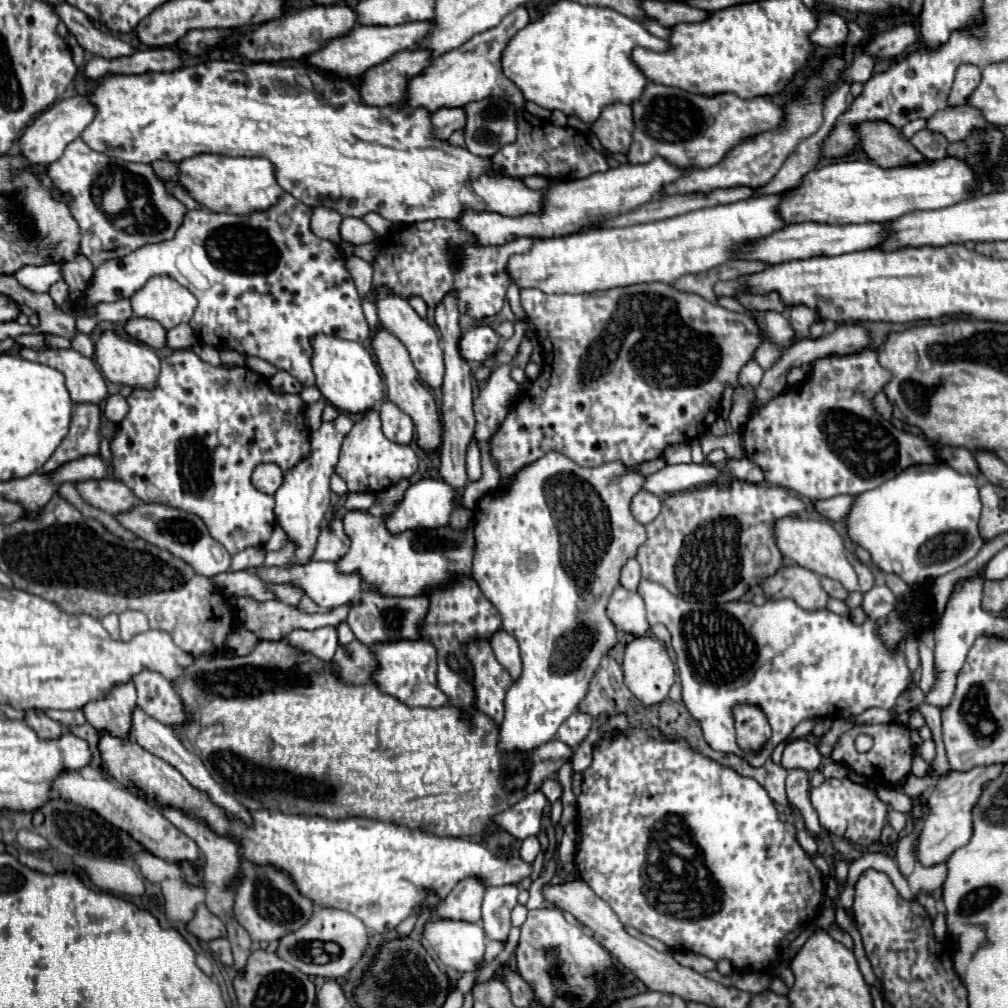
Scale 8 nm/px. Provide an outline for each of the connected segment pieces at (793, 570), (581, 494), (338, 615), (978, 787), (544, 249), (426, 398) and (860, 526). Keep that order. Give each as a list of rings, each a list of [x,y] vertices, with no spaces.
[[[802,566],[780,568],[762,588],[770,600],[794,598],[794,602],[808,612],[824,610],[828,602],[828,594],[824,594],[820,586],[820,576]]]
[[[552,452],[552,454],[546,454],[544,458],[540,458],[538,462],[534,462],[532,466],[528,466],[528,470],[520,470],[520,478],[516,478],[516,486],[512,486],[512,490],[508,490],[508,494],[490,492],[480,500],[480,504],[474,512],[478,524],[476,524],[476,558],[474,558],[474,566],[472,566],[472,578],[478,582],[482,594],[500,612],[502,628],[512,632],[514,638],[518,640],[520,656],[522,656],[522,674],[510,686],[506,700],[504,700],[506,714],[504,714],[504,722],[502,722],[502,730],[500,730],[500,748],[502,750],[520,750],[522,754],[528,754],[528,750],[552,740],[556,736],[556,730],[560,728],[560,724],[572,712],[576,712],[576,706],[584,698],[584,694],[588,690],[588,682],[590,682],[592,674],[598,670],[602,656],[606,656],[610,652],[610,648],[614,648],[618,644],[616,628],[606,614],[606,606],[608,606],[608,600],[610,600],[610,594],[614,592],[614,588],[620,586],[622,566],[626,564],[626,560],[636,558],[638,548],[646,542],[646,528],[632,516],[632,508],[630,508],[632,498],[642,490],[644,482],[646,482],[646,476],[642,476],[642,474],[626,474],[622,462],[604,462],[594,468],[584,468],[584,466],[578,466],[576,462],[572,462],[568,456],[564,456],[560,452]]]
[[[236,598],[234,600],[234,608],[236,608],[236,616],[242,622],[244,628],[248,628],[250,632],[254,632],[258,636],[258,640],[278,640],[280,636],[292,632],[292,630],[316,630],[320,626],[334,626],[344,622],[344,606],[338,606],[326,614],[306,614],[296,606],[288,606],[280,600],[272,600],[272,602],[256,602],[254,598]]]
[[[990,764],[990,766],[976,766],[968,772],[948,772],[944,778],[940,778],[928,798],[930,814],[922,822],[916,858],[924,866],[940,864],[950,858],[954,850],[964,846],[972,838],[972,810],[984,790],[984,786],[992,780],[996,780],[1002,774],[1004,764]]]
[[[782,194],[776,196],[762,196],[762,198],[748,198],[734,204],[720,204],[712,208],[694,210],[676,218],[658,220],[650,224],[636,224],[626,228],[602,228],[602,230],[588,230],[576,232],[556,238],[538,240],[532,244],[532,250],[526,254],[514,254],[508,262],[506,274],[518,288],[538,288],[546,294],[584,294],[584,292],[598,292],[616,286],[632,286],[640,282],[666,282],[672,284],[686,274],[706,272],[712,270],[728,260],[734,258],[732,248],[754,242],[764,238],[786,224],[778,216],[778,204]]]
[[[378,326],[372,334],[372,350],[376,354],[376,360],[378,360],[378,368],[382,370],[384,374],[384,380],[386,380],[386,388],[388,388],[388,400],[392,400],[400,410],[404,410],[408,416],[412,416],[414,424],[416,424],[416,430],[418,430],[418,444],[432,452],[438,448],[440,444],[440,422],[438,422],[438,412],[436,412],[436,404],[434,404],[434,398],[430,394],[430,390],[426,386],[422,386],[408,358],[408,350],[404,348],[404,344],[394,336],[390,334],[384,326]]]
[[[940,462],[910,466],[876,490],[856,496],[856,506],[852,506],[852,514],[848,514],[848,536],[872,554],[872,562],[882,572],[894,572],[906,584],[928,584],[930,580],[970,562],[984,546],[984,538],[978,532],[978,518],[982,512],[978,492],[980,480],[976,476],[958,474]]]

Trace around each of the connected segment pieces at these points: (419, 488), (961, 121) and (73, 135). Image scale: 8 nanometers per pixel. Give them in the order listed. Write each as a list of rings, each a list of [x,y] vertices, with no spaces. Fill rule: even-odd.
[[[426,478],[412,484],[406,494],[400,510],[386,516],[392,522],[392,530],[412,530],[412,528],[436,528],[450,522],[452,510],[456,506],[456,490],[444,482]]]
[[[948,106],[936,114],[932,114],[926,122],[926,128],[938,134],[944,134],[948,142],[958,142],[966,138],[974,128],[986,126],[984,118],[980,118],[978,110],[970,106]]]
[[[74,96],[68,100],[56,102],[56,106],[50,106],[48,110],[44,110],[44,114],[36,116],[26,126],[24,134],[18,138],[20,156],[26,156],[26,160],[32,166],[52,164],[56,158],[60,158],[64,148],[82,134],[82,130],[92,122],[92,118],[94,118],[94,110],[92,110],[92,104],[88,102],[86,96]]]

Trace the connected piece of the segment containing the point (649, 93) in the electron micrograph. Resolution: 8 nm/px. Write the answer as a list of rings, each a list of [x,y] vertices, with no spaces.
[[[648,82],[642,96],[632,104],[634,132],[632,146],[626,154],[628,162],[642,164],[662,156],[678,168],[716,166],[724,154],[744,138],[768,132],[780,126],[782,106],[764,96],[742,100],[736,94],[690,94],[680,88]]]

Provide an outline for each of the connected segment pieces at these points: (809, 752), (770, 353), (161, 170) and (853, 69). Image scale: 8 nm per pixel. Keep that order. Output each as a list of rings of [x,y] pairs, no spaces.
[[[808,738],[792,740],[788,742],[784,754],[782,754],[782,766],[792,770],[792,768],[802,768],[802,770],[816,770],[822,762],[822,756],[816,748],[816,744]]]
[[[762,344],[762,346],[758,346],[756,352],[754,352],[754,360],[756,360],[764,370],[768,370],[768,368],[776,362],[776,358],[780,358],[780,354],[782,354],[782,350],[780,350],[778,346]]]
[[[154,162],[152,168],[160,176],[160,180],[174,180],[174,182],[178,182],[178,166],[174,162]]]
[[[858,52],[856,58],[854,58],[854,62],[852,62],[852,66],[844,72],[844,74],[846,74],[846,80],[850,80],[850,82],[862,82],[862,84],[864,84],[864,82],[872,76],[874,66],[876,66],[878,62],[880,62],[880,60],[878,60],[876,56]]]

